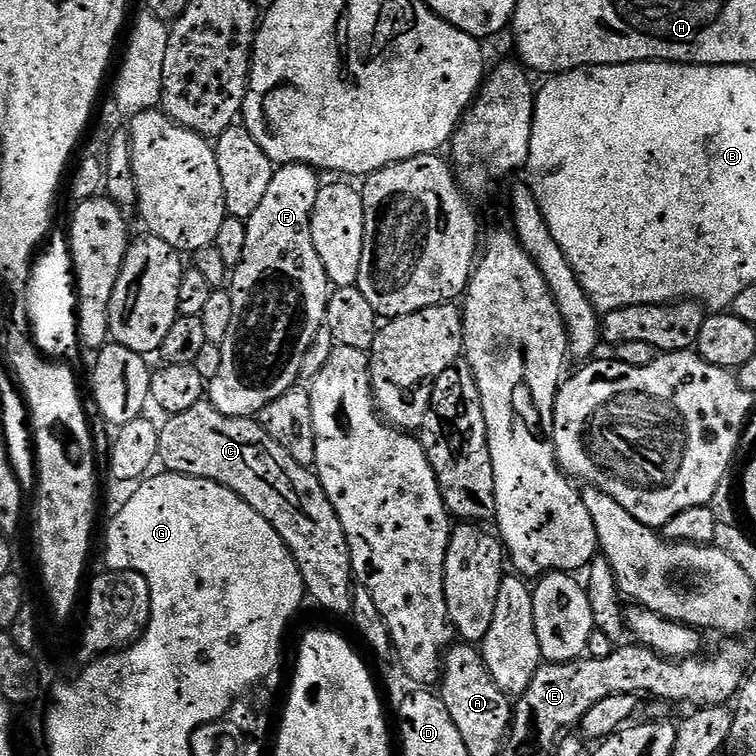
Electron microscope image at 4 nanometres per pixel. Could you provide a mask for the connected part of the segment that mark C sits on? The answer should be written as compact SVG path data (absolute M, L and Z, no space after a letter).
M201 402L167 419L159 429L159 463L169 472L213 480L234 490L274 526L292 551L307 595L328 612L351 613L354 577L348 539L315 471L286 454L255 419L229 415L215 403Z

